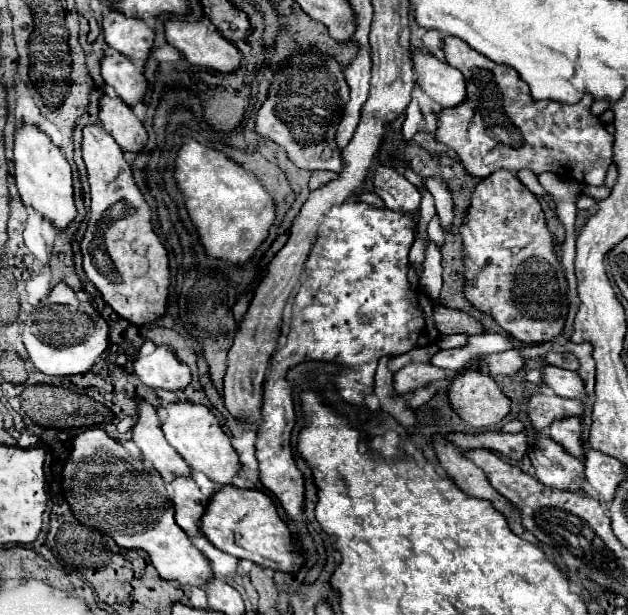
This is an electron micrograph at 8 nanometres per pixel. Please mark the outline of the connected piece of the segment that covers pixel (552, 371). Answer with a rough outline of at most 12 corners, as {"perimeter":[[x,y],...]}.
{"perimeter":[[545,367],[545,385],[559,397],[583,399],[585,381],[577,371]]}

